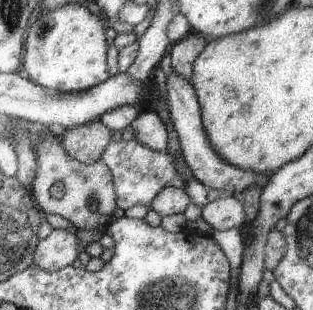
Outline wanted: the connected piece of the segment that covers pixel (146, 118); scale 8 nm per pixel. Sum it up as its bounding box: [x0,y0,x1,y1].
[129,108,167,152]

